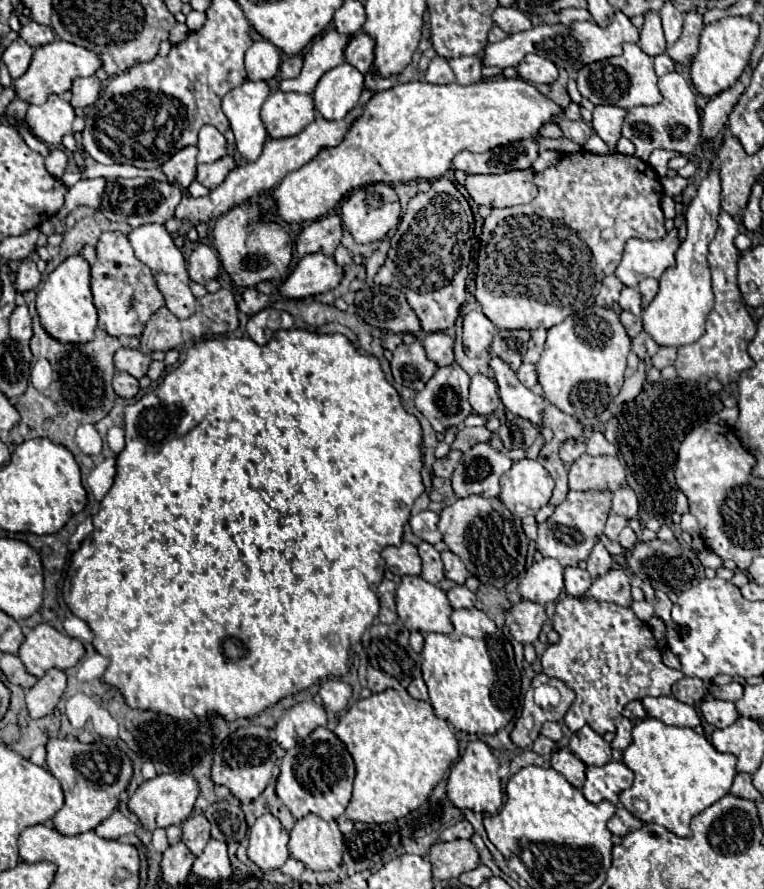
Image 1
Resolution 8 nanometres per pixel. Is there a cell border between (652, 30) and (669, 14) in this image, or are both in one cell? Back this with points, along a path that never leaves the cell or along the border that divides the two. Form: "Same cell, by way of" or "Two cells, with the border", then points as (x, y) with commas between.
Two cells, with the border (659, 11), (663, 31), (665, 34), (665, 39), (667, 42), (667, 47)

